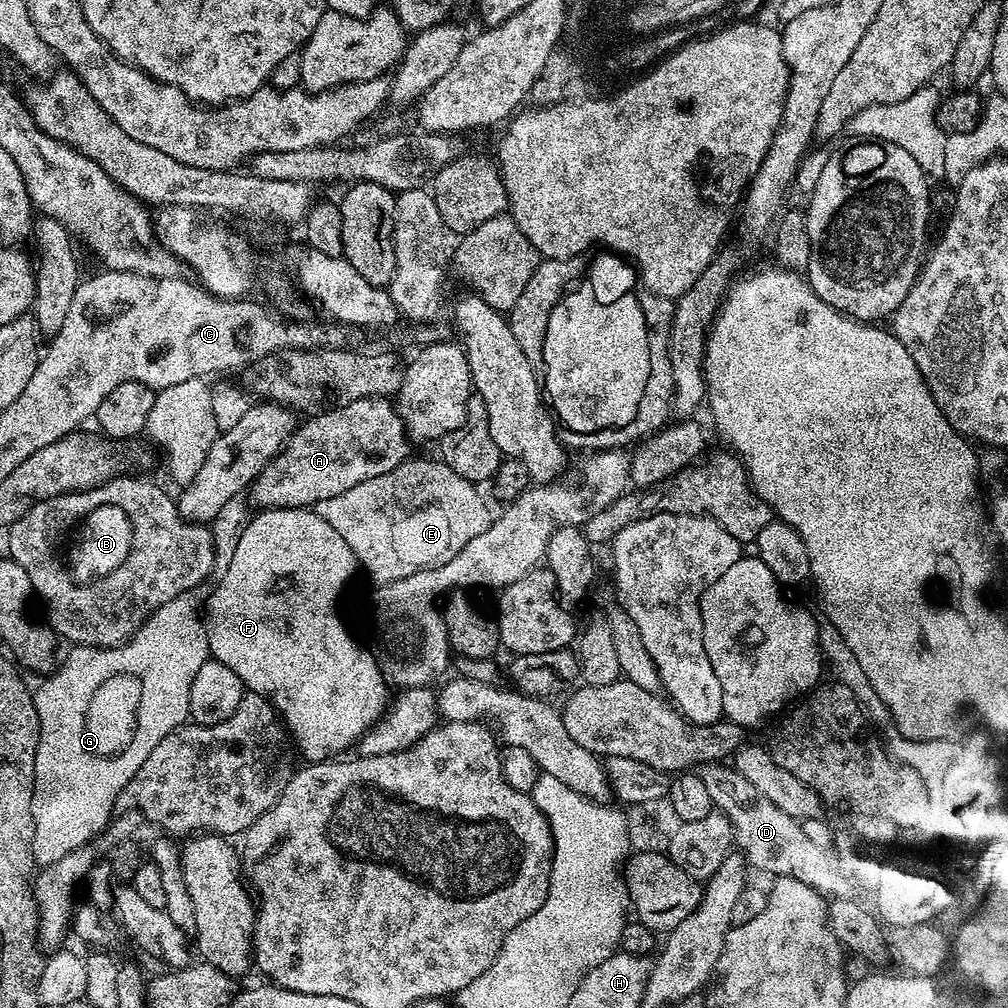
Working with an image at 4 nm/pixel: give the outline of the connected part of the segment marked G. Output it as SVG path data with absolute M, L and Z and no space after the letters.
M185 594L166 602L149 616L148 621L136 631L136 635L126 644L118 648L86 648L76 646L71 649L68 657L63 657L62 667L53 671L51 675L40 685L35 685L32 697L34 706L38 710L38 722L40 723L40 741L38 742L38 754L34 758L34 774L36 785L34 786L34 798L32 799L32 813L34 814L34 858L37 865L43 866L58 862L58 858L66 858L74 850L83 848L93 843L92 839L99 837L113 819L112 807L119 792L132 778L147 756L167 735L175 732L189 719L188 695L195 680L195 675L202 670L204 663L209 660L208 631L204 629L204 620L196 613L196 604L191 595Z

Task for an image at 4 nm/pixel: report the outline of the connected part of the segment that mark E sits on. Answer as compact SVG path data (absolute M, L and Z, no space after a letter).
M439 459L420 460L417 462L416 468L408 467L395 468L390 470L390 474L378 474L378 478L370 478L366 482L354 486L354 490L346 490L346 494L338 494L338 498L326 498L314 506L315 512L326 522L330 522L330 526L334 526L334 530L338 530L338 534L342 534L342 539L346 541L346 546L350 546L350 550L356 555L357 565L363 571L365 568L376 579L375 583L377 585L389 584L398 578L410 578L410 574L421 572L424 568L437 568L440 564L450 562L450 558L454 558L454 554L458 554L458 550L462 550L462 546L466 546L466 542L478 538L478 534L482 534L490 523L488 508L484 505L483 498L480 497L481 489L466 478L458 478L458 474L454 474L454 470L447 468Z

